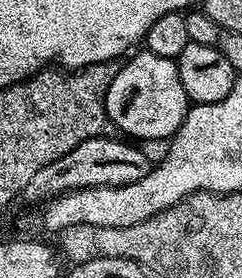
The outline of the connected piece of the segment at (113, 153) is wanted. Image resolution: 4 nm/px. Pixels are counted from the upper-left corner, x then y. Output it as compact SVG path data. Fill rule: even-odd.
M102 135L87 139L79 143L79 147L67 151L67 155L55 159L55 163L47 163L47 167L35 171L28 192L45 199L50 195L66 193L71 189L90 189L91 187L115 187L117 189L121 185L143 179L143 175L153 170L154 158L149 158L140 149L142 148L140 144L129 139L122 139L120 136L117 136L118 138L109 136Z

